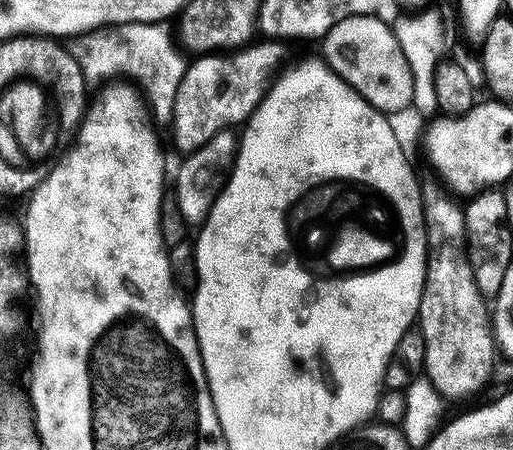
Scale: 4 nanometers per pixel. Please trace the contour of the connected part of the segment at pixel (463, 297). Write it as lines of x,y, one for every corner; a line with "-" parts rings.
432,180
420,182
429,254
425,260
425,282
415,325
425,348
424,376
441,392
442,397
453,402
479,392
488,383
489,376
493,373
495,340
491,332
491,313
487,308
486,298
482,297
479,287
475,287
475,275
471,271
469,244
465,238
464,208
453,202
454,194
440,180

